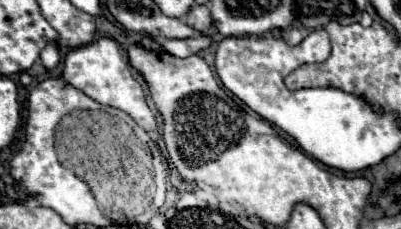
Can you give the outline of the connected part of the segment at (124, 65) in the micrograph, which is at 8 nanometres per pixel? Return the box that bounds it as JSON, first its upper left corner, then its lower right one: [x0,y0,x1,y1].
[63,38,157,132]

